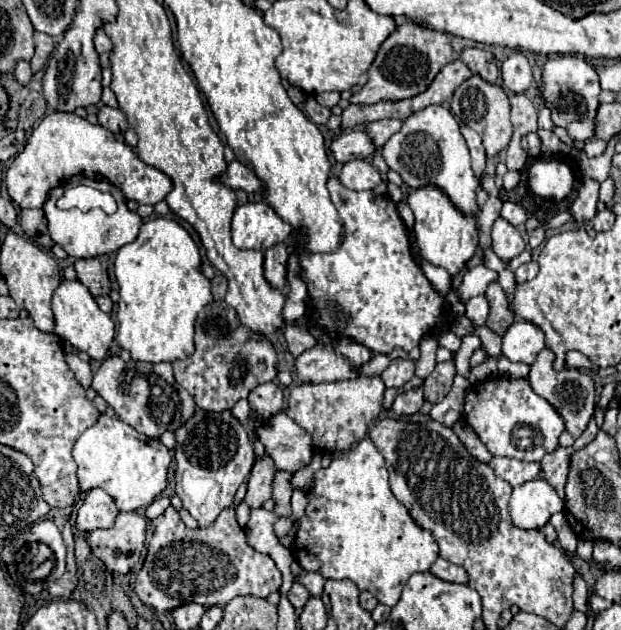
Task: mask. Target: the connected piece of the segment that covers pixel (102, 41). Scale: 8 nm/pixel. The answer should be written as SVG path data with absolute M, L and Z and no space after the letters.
M97 29L93 41L95 41L95 49L97 49L97 53L99 53L99 63L101 63L101 67L109 67L109 53L111 53L111 47L113 47L111 39L103 33L103 29Z

